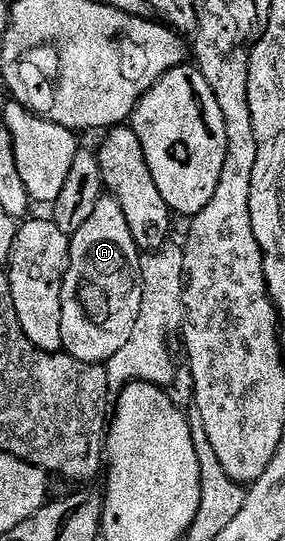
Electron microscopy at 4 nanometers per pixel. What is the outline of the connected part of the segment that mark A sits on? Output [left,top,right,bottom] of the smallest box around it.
[60,195,142,365]

